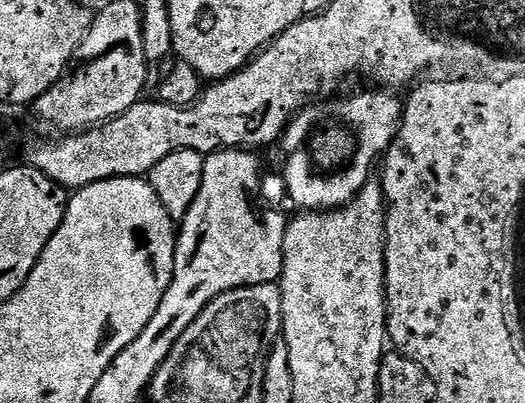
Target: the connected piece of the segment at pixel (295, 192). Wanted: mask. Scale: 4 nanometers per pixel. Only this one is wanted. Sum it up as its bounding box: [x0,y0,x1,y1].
[282,92,402,212]

